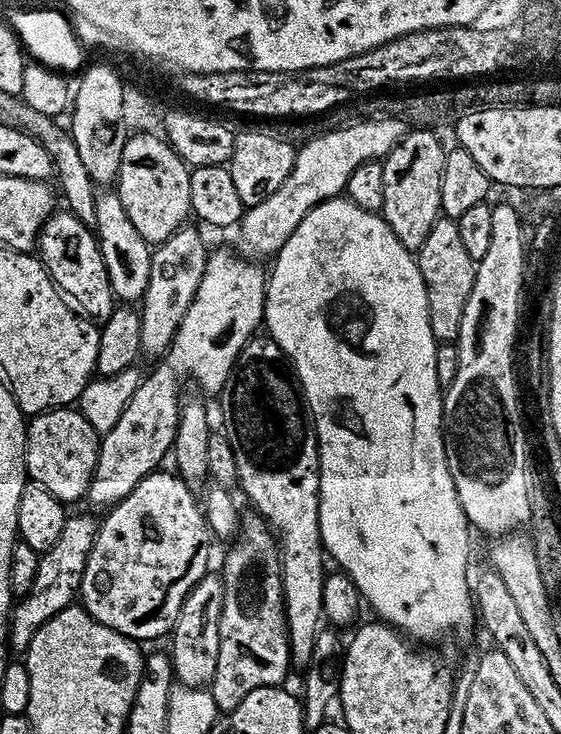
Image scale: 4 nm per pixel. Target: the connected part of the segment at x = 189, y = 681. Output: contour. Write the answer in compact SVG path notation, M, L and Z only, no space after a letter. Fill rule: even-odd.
M205 574L190 590L190 594L182 602L182 610L178 610L178 618L170 633L172 648L172 670L175 679L188 688L202 688L211 685L214 674L218 670L218 622L222 618L222 598L224 597L224 582L219 575Z

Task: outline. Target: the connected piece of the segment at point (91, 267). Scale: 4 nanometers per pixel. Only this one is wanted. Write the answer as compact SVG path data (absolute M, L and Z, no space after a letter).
M64 210L59 212L49 216L44 227L40 229L39 259L43 260L44 267L48 269L57 288L85 317L104 322L112 315L114 297L95 231L73 214Z

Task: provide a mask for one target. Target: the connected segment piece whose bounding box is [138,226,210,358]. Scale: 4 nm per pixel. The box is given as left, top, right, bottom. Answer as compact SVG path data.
M181 226L169 240L164 240L152 248L150 278L144 295L138 304L141 318L140 351L144 356L160 358L172 347L178 326L182 322L182 318L186 318L186 310L190 310L190 306L194 302L194 294L199 288L199 283L202 282L204 273L206 273L210 248L204 245L203 238L194 229L188 227Z

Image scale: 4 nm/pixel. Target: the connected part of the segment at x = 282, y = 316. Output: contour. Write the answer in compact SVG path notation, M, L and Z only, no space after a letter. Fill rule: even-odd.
M343 195L332 197L330 200L322 200L316 204L306 214L306 218L302 218L302 222L294 230L294 234L290 234L290 238L274 256L276 265L267 273L267 288L264 298L264 318L262 321L263 327L266 329L267 335L274 341L278 342L278 346L284 351L284 355L288 357L291 367L294 369L294 375L298 381L299 387L302 389L304 403L310 413L310 419L316 429L316 442L320 446L320 501L318 502L318 522L320 523L320 543L327 555L332 556L337 560L339 571L344 572L354 582L354 586L358 586L361 597L377 612L379 619L383 623L399 630L405 637L416 640L436 640L439 636L448 636L451 632L467 633L473 627L472 616L474 620L474 592L470 587L470 576L468 580L468 532L470 533L470 525L466 514L460 505L460 499L455 492L454 479L451 478L450 470L447 468L446 450L444 449L444 422L443 422L443 395L442 386L438 382L438 370L436 369L436 335L432 333L430 326L430 314L428 313L428 291L424 285L424 279L420 273L420 266L417 257L413 255L409 249L402 246L402 242L398 242L398 238L390 230L390 226L384 221L383 215L375 212L367 212L357 206L355 202L345 198Z

